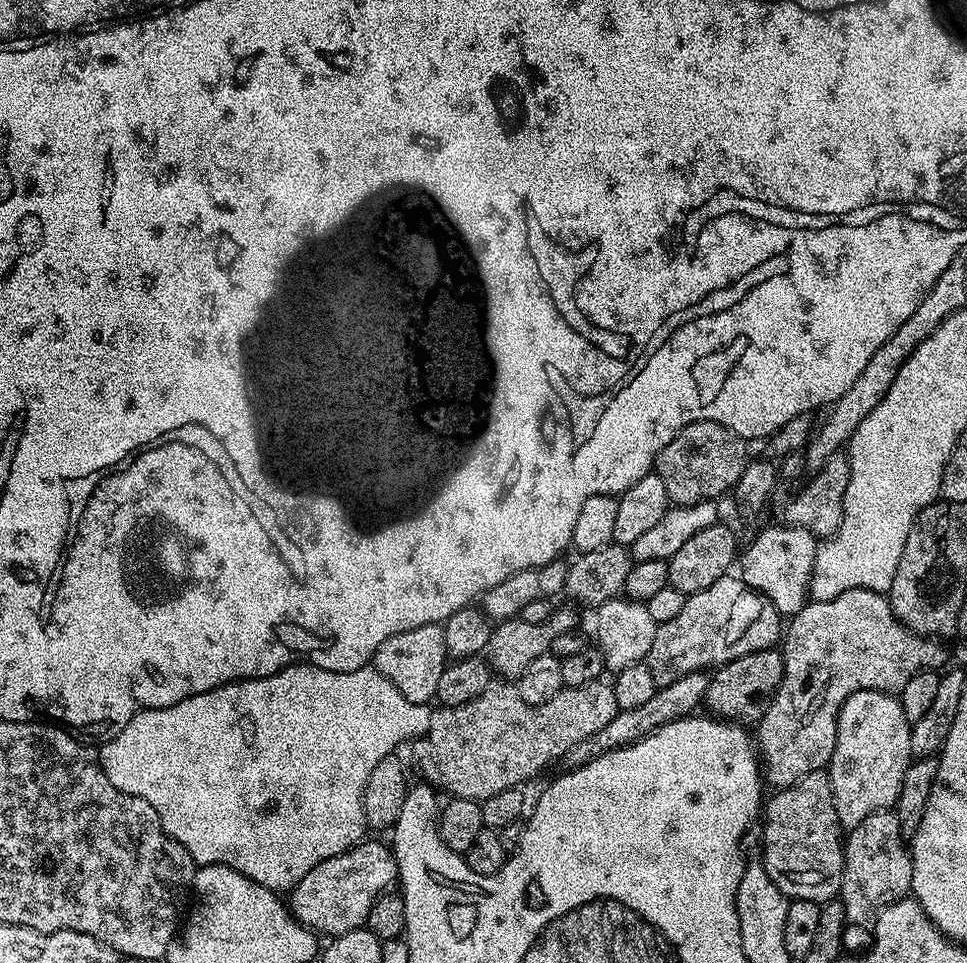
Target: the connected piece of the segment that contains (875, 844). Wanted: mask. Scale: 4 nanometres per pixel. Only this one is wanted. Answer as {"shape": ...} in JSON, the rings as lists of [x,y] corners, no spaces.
{"shape":[[[885,810],[870,814],[870,818],[862,818],[858,826],[847,833],[844,840],[844,873],[840,887],[839,900],[844,903],[844,909],[849,917],[860,920],[875,921],[883,908],[888,908],[896,900],[903,900],[912,890],[912,853],[906,847],[906,837],[900,829],[900,822],[895,811]]]}

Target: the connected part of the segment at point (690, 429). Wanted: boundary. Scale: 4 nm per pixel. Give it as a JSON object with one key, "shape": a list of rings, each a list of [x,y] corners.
{"shape":[[[699,420],[687,424],[676,437],[658,454],[654,474],[662,478],[666,494],[673,505],[697,504],[703,500],[716,500],[720,495],[731,493],[742,470],[750,459],[749,441],[734,434],[726,426],[712,420]]]}

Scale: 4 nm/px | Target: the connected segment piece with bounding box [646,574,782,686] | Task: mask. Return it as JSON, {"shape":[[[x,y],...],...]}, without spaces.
{"shape":[[[729,574],[718,578],[714,586],[688,597],[686,606],[682,606],[682,611],[675,618],[670,618],[670,622],[657,627],[654,646],[650,646],[646,663],[658,686],[670,686],[670,682],[678,682],[678,678],[686,674],[712,670],[719,665],[730,663],[734,658],[742,658],[742,654],[771,648],[781,636],[782,617],[777,608],[762,593],[746,586],[746,582],[741,580],[739,575]]]}

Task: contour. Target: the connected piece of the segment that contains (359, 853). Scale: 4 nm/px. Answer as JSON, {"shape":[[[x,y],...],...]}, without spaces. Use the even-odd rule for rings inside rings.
{"shape":[[[368,838],[334,858],[326,858],[326,862],[318,862],[302,882],[290,889],[290,911],[299,924],[305,924],[317,934],[325,932],[328,938],[335,938],[365,927],[374,902],[397,880],[396,858],[391,847]]]}

